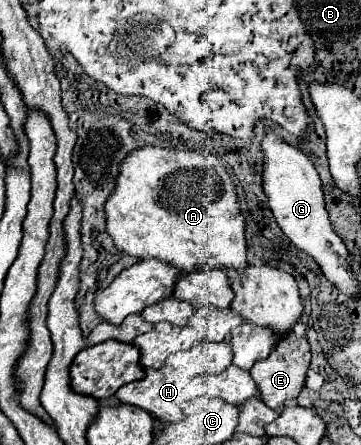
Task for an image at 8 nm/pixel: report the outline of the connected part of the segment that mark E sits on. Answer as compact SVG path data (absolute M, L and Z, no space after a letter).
M289 332L287 336L283 336L275 348L271 350L271 354L265 360L259 360L253 368L251 368L251 378L255 380L259 392L261 392L261 400L273 408L273 410L281 410L287 402L295 400L305 384L305 376L309 370L309 362L311 362L311 354L309 354L309 342L305 338L297 338L293 332Z

